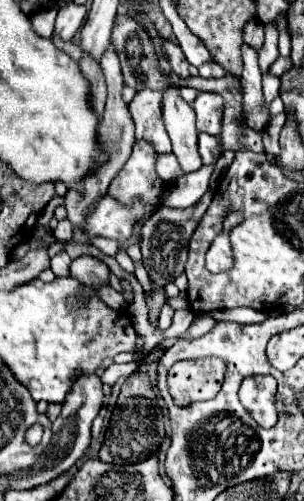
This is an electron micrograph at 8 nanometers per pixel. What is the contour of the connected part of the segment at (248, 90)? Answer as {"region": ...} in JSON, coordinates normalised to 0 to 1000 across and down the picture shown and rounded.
{"region":[[[796,92],[796,120],[803,120],[803,144],[796,144],[796,220],[809,232],[809,248],[829,259],[862,263],[888,244],[888,224],[868,212],[862,192],[862,144],[849,136],[849,104],[822,92]]]}

